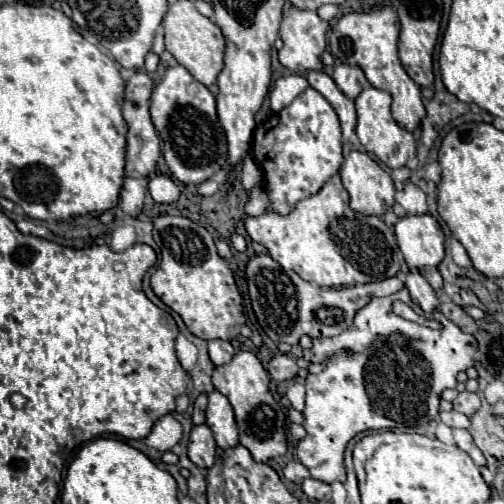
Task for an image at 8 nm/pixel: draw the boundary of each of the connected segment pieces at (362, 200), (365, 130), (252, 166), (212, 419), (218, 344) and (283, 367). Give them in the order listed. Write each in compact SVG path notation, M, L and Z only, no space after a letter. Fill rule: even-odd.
M352 150L340 168L340 178L356 212L382 216L394 204L392 178L366 152Z
M374 86L362 90L360 96L356 98L356 112L358 112L356 134L358 134L358 140L362 142L362 146L368 152L376 154L376 158L380 158L384 164L388 164L390 168L402 168L402 166L406 166L406 162L410 158L416 156L416 138L412 132L398 126L398 122L392 116L390 106L392 106L392 96L388 92L378 90Z
M248 154L248 158L244 158L244 166L242 166L242 184L246 190L250 190L252 186L258 184L258 180L262 178L262 170L260 166L254 162L252 154Z
M212 392L208 396L208 408L206 408L206 424L210 426L216 446L226 450L238 444L238 432L234 424L234 410L226 396L220 392Z
M210 340L208 342L208 354L210 354L210 360L216 364L216 366L222 366L222 364L228 364L234 356L234 348L230 342L224 342L224 340Z
M276 354L270 364L268 364L268 374L278 380L278 382L284 382L284 380L294 380L298 376L298 366L296 366L296 360L290 358L288 354Z

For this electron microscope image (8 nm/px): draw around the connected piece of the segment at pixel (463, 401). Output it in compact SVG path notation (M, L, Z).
M464 390L464 392L458 394L458 398L452 404L454 404L454 410L458 410L458 412L462 412L462 414L466 414L470 418L480 408L480 396L474 394L474 392Z

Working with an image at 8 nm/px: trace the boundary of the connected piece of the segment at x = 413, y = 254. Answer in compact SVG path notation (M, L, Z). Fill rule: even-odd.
M432 214L404 216L394 224L408 266L438 266L444 258L444 232Z

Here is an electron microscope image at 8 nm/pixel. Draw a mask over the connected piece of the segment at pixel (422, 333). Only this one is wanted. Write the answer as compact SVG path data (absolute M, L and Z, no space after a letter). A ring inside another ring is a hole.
M402 288L396 294L372 298L356 312L348 330L340 336L316 338L312 348L304 350L308 362L324 364L320 374L308 374L306 378L304 428L308 434L296 446L298 460L316 480L326 484L346 480L344 448L358 432L426 426L438 414L442 390L456 388L456 374L474 364L478 342L472 334L466 334L454 322L448 322L440 310L432 316L444 324L442 330L430 330L408 322L394 314L392 304L396 300L412 306L418 314L424 314L420 306L412 302L408 290ZM378 334L392 334L392 338L380 338Z

